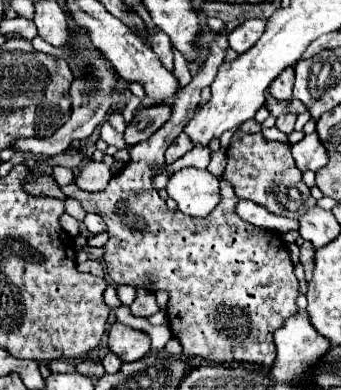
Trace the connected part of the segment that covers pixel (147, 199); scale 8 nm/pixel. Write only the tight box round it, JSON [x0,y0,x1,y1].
[60,31,298,369]

